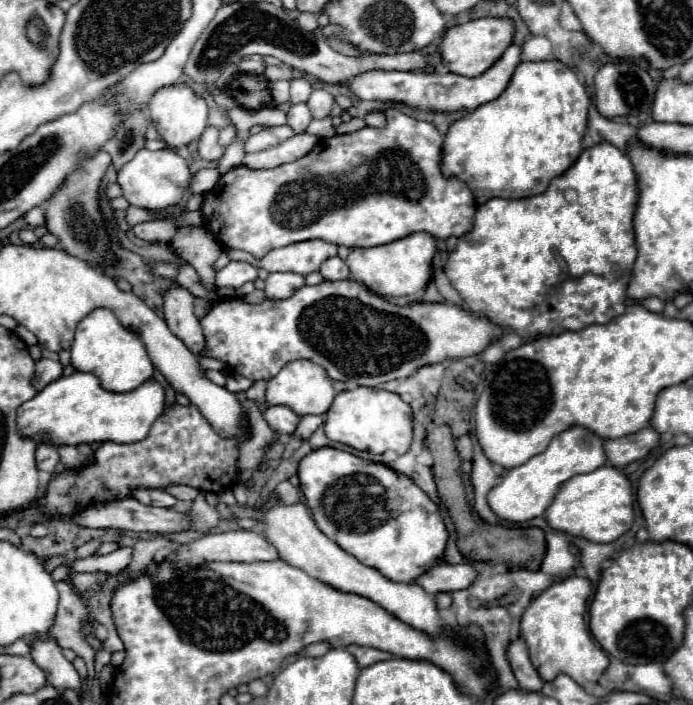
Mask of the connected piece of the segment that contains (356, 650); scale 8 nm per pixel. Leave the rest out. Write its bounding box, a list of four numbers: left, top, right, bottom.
[346,645,392,667]

